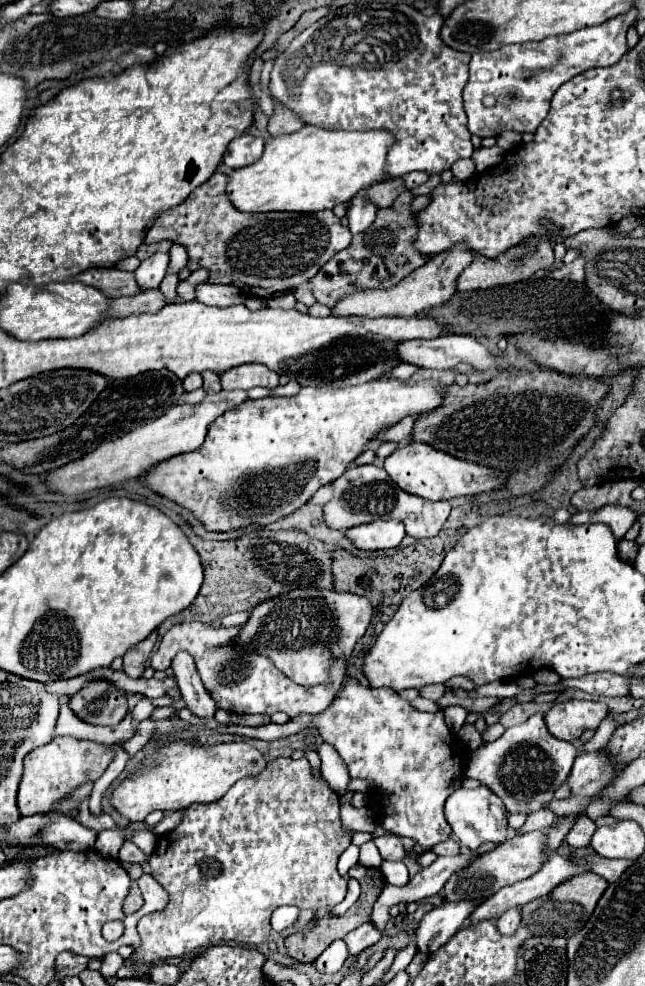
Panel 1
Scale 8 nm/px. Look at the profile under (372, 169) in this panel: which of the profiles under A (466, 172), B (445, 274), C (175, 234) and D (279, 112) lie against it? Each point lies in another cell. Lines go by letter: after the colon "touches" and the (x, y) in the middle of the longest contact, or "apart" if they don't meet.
A: apart
B: apart
C: touches (266, 211)
D: touches (287, 133)

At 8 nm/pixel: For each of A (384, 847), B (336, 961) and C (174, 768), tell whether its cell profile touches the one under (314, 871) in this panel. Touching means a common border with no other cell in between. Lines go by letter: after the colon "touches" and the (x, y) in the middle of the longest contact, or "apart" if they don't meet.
A: apart
B: apart
C: touches (227, 790)

